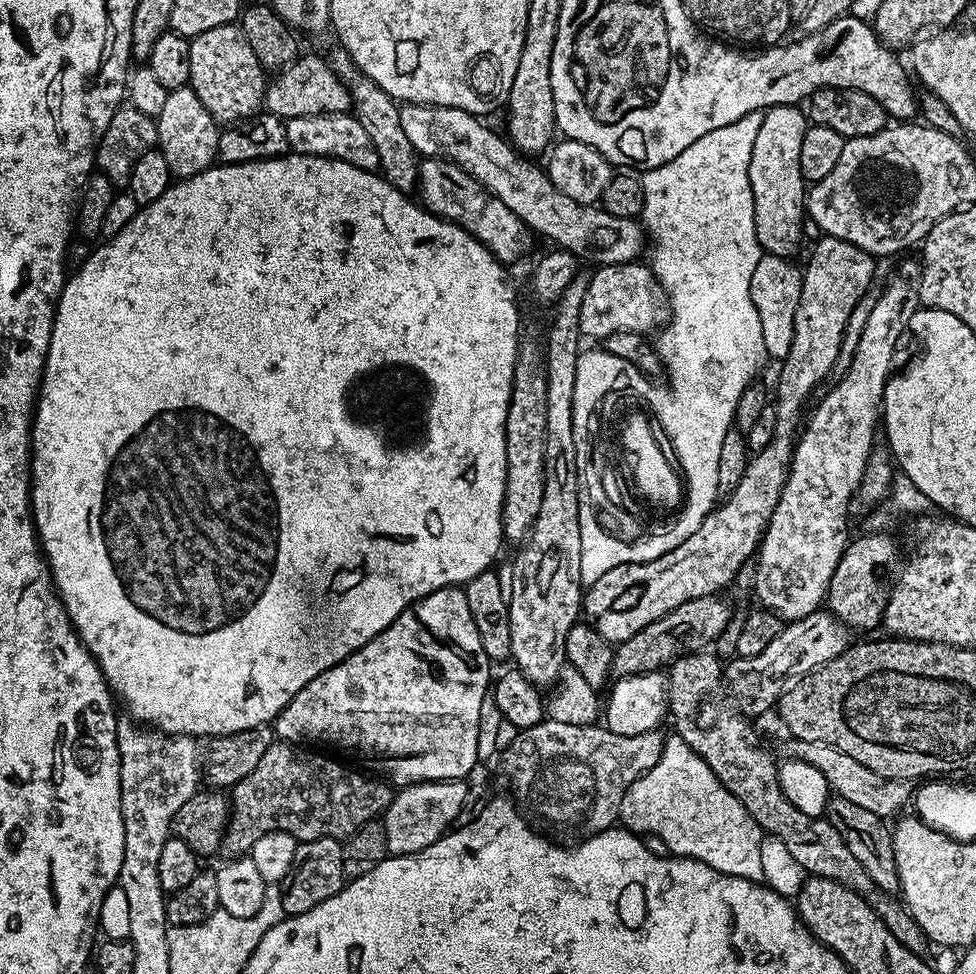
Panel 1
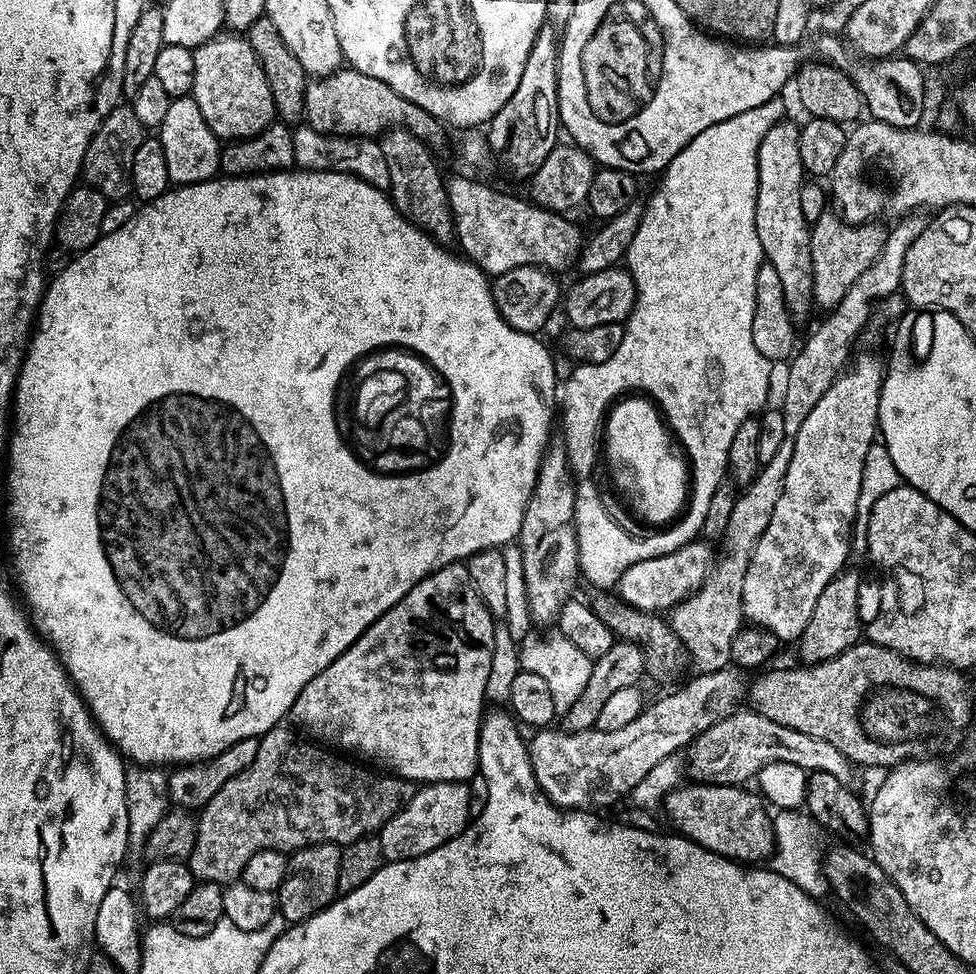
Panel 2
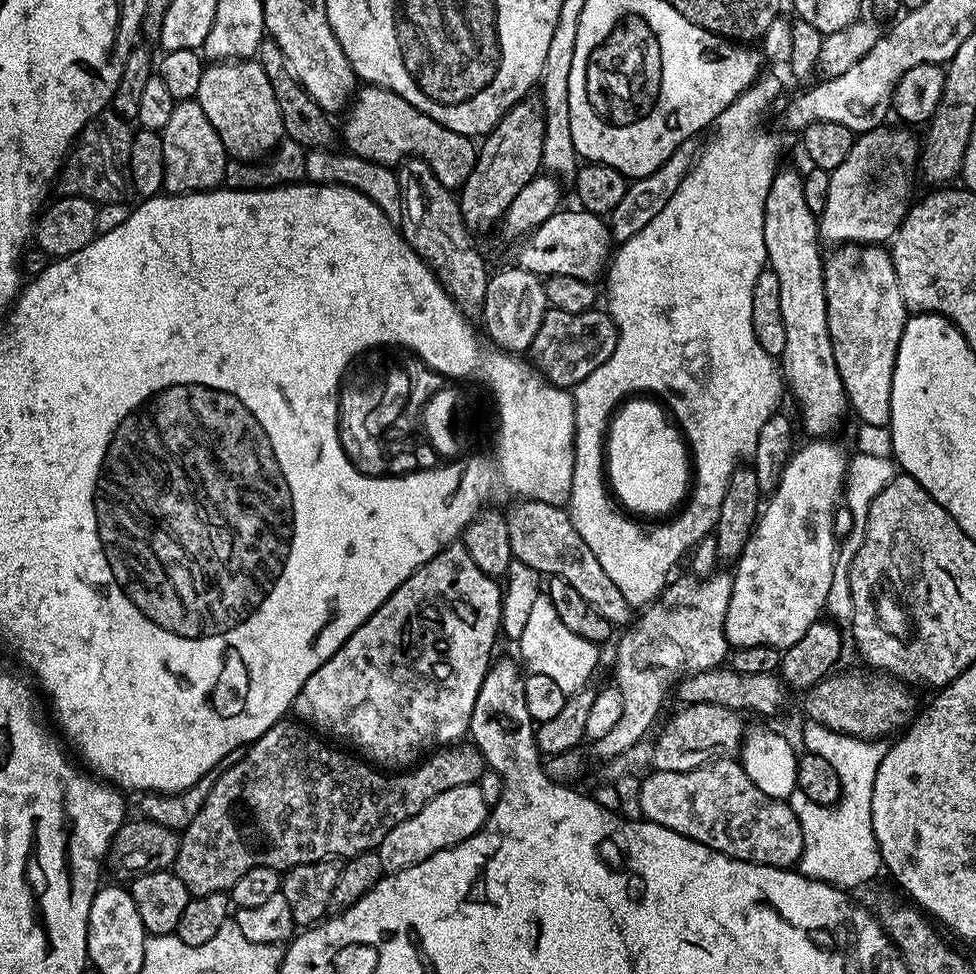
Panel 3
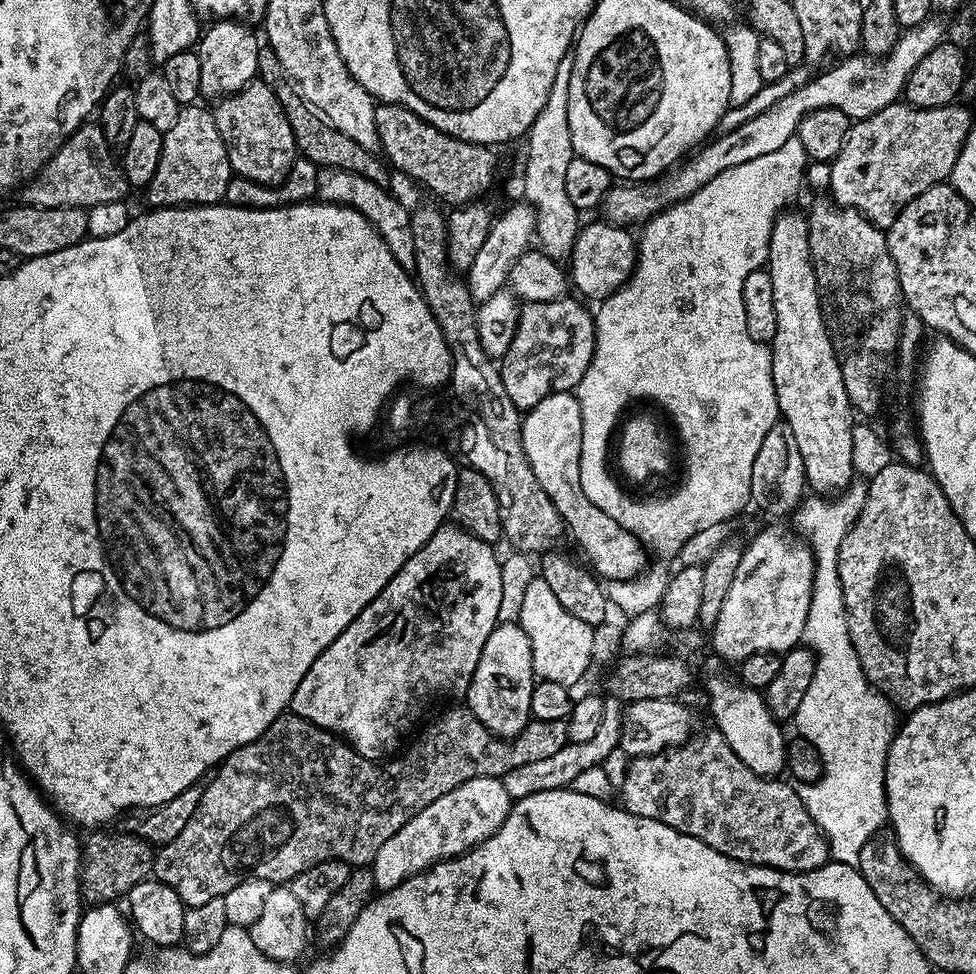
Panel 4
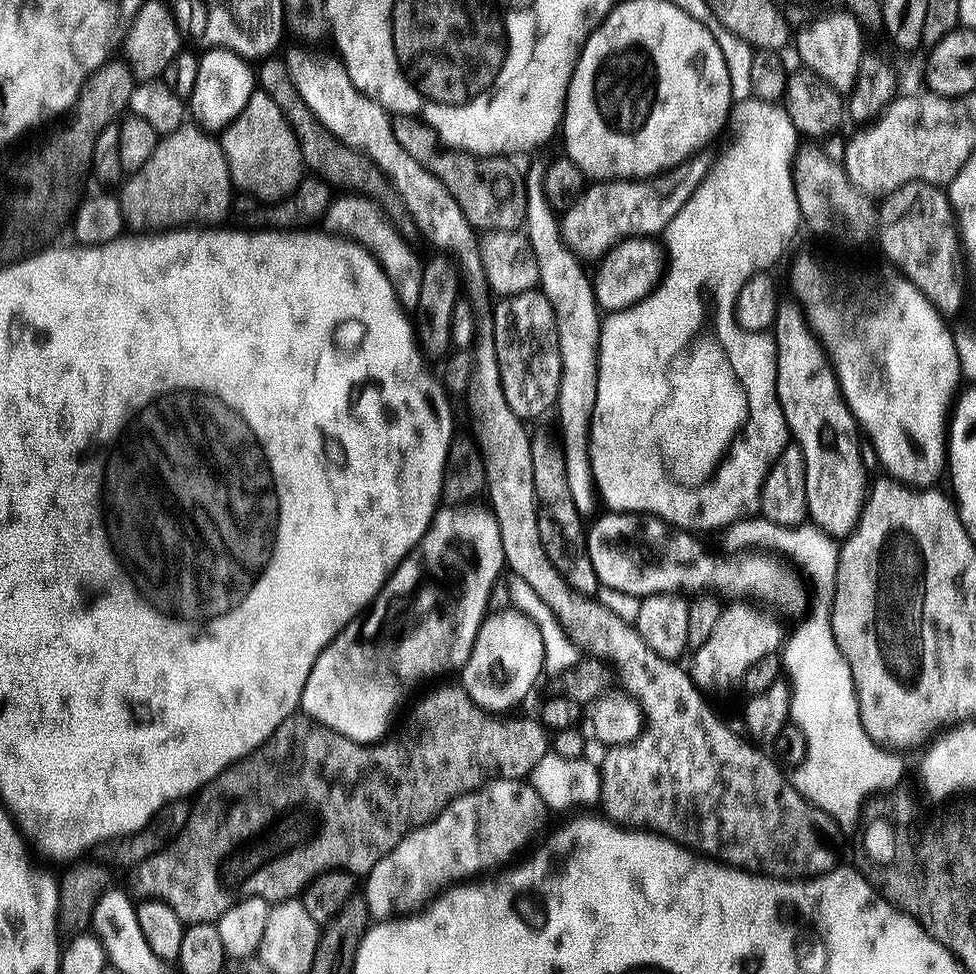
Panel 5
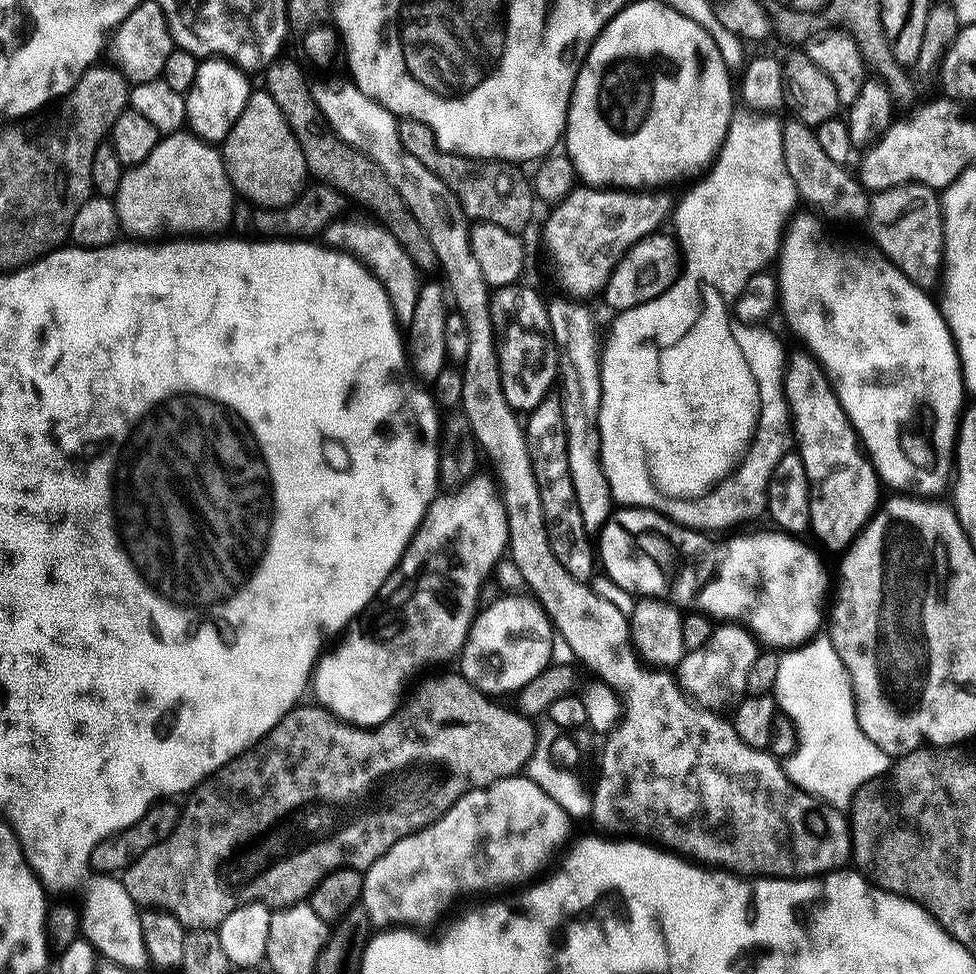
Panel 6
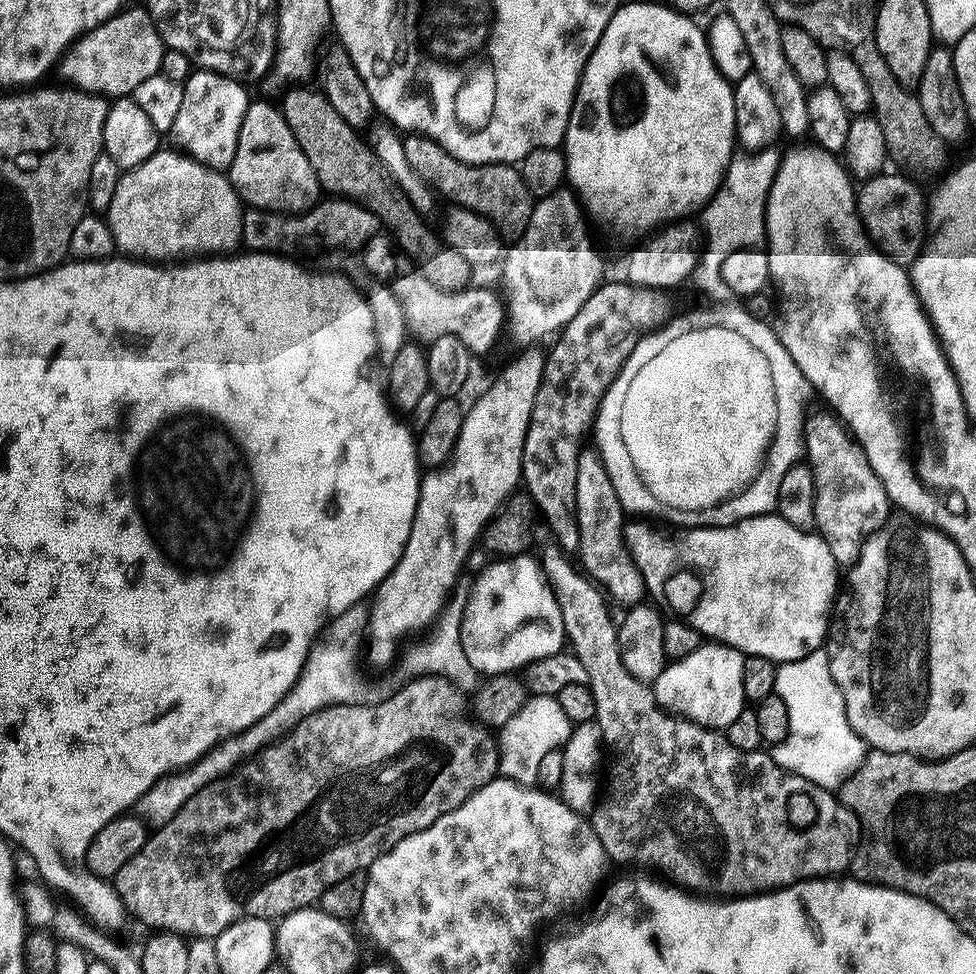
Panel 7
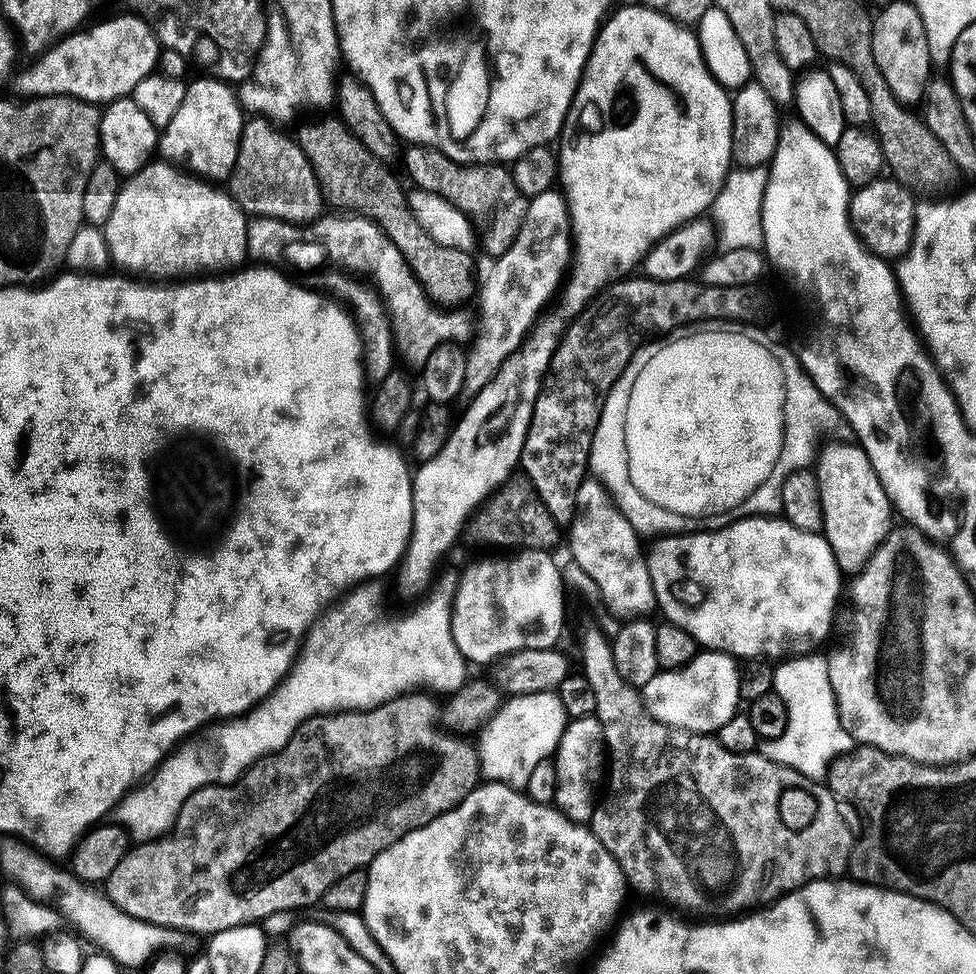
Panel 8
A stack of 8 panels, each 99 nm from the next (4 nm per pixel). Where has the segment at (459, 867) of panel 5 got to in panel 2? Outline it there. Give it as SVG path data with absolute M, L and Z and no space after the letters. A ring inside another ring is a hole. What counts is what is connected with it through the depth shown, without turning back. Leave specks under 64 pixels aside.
M428 782L417 787L410 802L380 827L378 839L385 861L418 858L450 842L470 823L471 798L469 785L464 782Z

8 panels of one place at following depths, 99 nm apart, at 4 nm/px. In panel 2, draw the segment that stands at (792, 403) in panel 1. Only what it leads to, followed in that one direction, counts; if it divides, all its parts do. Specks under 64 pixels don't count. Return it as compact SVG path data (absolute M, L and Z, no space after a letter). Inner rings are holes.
M835 211L821 214L811 225L812 298L817 309L831 310L842 302L854 282L870 269L883 250L886 228L883 223L848 224ZM708 542L684 544L670 554L655 556L630 566L618 581L618 596L638 611L664 614L699 591L714 565L713 545Z

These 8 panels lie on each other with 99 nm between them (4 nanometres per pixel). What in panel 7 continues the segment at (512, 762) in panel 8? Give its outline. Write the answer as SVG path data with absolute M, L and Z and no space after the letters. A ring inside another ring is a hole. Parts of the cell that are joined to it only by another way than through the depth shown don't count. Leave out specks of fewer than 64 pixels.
M540 694L529 699L524 709L499 729L500 772L517 784L535 785L539 777L538 766L542 763L542 757L550 754L550 750L563 746L568 741L573 727L566 714L562 714L562 706L558 706L555 695Z

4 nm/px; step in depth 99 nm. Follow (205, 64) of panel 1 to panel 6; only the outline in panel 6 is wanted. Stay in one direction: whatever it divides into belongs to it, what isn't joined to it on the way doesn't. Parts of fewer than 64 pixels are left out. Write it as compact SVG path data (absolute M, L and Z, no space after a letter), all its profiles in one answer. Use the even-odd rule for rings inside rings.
M267 90L249 91L248 101L238 114L238 122L222 141L224 169L233 189L240 192L256 208L285 208L300 199L300 193L309 179L306 158L302 158L302 146L290 130L278 102L270 98Z

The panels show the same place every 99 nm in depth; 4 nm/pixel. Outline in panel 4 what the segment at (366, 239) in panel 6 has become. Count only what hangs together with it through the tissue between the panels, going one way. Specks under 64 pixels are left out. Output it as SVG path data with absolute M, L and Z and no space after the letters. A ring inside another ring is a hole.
M321 168L316 174L316 196L326 204L344 204L348 208L358 210L370 223L372 228L390 246L390 254L399 264L409 270L415 269L414 230L410 230L412 213L409 205L404 205L396 196L388 193L389 189L378 182L370 182L370 178L362 178L362 174L354 174L350 170L337 168Z

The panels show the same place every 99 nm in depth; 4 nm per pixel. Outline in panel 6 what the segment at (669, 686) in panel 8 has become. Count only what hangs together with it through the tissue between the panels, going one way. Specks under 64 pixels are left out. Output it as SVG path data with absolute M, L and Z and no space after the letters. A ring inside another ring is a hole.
M724 622L719 626L713 627L710 642L706 642L704 648L699 648L693 652L688 652L678 665L678 683L685 693L699 707L707 710L724 710L729 706L735 705L746 693L746 673L750 670L754 658L758 651L757 641L752 634L742 626L734 622Z

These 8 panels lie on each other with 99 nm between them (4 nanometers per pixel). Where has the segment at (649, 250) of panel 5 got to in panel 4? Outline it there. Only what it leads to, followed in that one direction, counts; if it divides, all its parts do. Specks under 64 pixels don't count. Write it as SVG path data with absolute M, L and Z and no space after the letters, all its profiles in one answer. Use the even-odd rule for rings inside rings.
M599 222L600 224L585 223L572 247L570 265L570 284L573 289L581 292L581 297L589 296L595 302L602 302L610 294L624 287L636 270L636 254L638 240L631 236L627 227L618 224ZM584 295L584 296L583 296Z

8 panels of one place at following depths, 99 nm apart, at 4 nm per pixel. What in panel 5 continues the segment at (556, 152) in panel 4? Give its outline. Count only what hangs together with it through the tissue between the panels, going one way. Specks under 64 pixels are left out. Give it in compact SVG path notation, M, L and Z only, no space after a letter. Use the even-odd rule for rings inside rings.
M536 160L526 168L526 235L540 267L539 291L544 293L550 304L554 306L556 325L560 334L560 353L562 354L562 378L560 393L556 399L555 415L560 415L564 423L564 466L566 482L570 486L570 498L574 498L574 506L578 506L581 514L595 513L598 505L596 483L592 477L592 463L588 457L588 441L590 439L590 421L596 401L598 374L596 361L600 348L600 325L602 312L596 303L596 295L592 289L589 273L584 273L582 260L571 250L561 232L561 221L557 209L552 207L544 193L545 161Z

